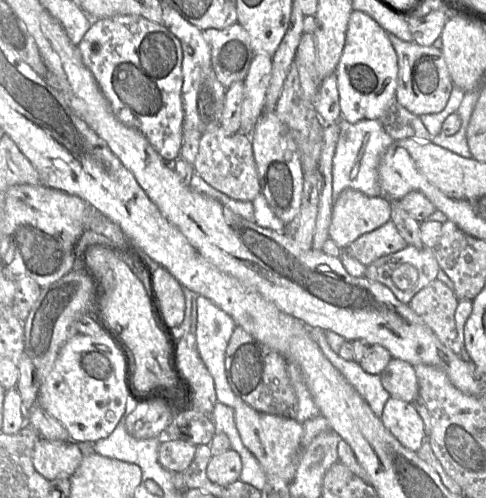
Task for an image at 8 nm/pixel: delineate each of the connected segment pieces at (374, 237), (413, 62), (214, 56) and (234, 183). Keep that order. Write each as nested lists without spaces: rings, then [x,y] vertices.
[[[388,221],[376,230],[366,233],[342,250],[357,259],[365,266],[369,266],[380,257],[398,252],[408,244],[403,239],[395,224]]]
[[[388,34],[388,38],[398,58],[396,100],[419,117],[441,112],[446,107],[454,86],[441,50],[433,45],[420,46],[414,41],[405,42],[393,34]]]
[[[238,23],[217,30],[201,30],[211,50],[211,61],[219,82],[228,88],[236,81],[244,81],[255,53],[250,36]]]
[[[222,128],[205,132],[193,164],[197,173],[211,187],[240,201],[253,201],[261,193],[258,171],[252,149],[251,134],[227,134]]]

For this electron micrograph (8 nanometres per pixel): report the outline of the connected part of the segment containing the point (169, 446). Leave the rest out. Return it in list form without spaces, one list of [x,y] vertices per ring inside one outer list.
[[[185,440],[161,441],[158,462],[173,474],[182,474],[192,463],[197,446]]]

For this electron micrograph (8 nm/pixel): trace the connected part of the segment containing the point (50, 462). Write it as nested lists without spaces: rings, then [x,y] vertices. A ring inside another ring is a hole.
[[[40,438],[34,445],[32,462],[34,469],[47,481],[70,478],[82,461],[76,442],[49,441]]]

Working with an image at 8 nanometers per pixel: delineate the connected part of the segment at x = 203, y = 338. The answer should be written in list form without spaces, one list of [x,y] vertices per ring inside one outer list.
[[[195,292],[192,293],[192,303],[194,302],[197,302],[196,346],[198,353],[214,380],[217,402],[234,408],[243,401],[235,395],[228,383],[225,368],[225,353],[237,324],[231,316],[210,299]]]

